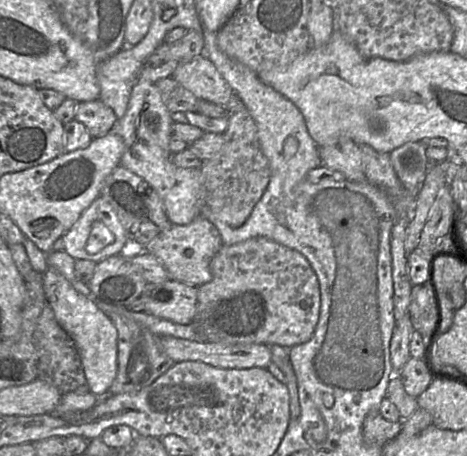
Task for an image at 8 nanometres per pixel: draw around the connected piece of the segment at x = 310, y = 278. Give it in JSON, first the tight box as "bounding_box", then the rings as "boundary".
{"bounding_box":[190,237,321,349],"boundary":[[[254,237],[234,245],[223,245],[211,261],[211,281],[197,287],[197,310],[194,320],[190,323],[195,330],[197,342],[217,344],[277,344],[290,349],[292,346],[307,342],[313,335],[320,313],[321,297],[318,277],[310,262],[298,251],[279,244],[265,237]]]}

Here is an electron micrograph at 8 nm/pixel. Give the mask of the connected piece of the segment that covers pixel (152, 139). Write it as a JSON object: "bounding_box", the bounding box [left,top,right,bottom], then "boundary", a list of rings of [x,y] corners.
{"bounding_box":[110,78,205,225],"boundary":[[[143,78],[132,88],[126,113],[117,119],[110,132],[119,135],[124,142],[119,166],[137,174],[156,190],[172,224],[187,225],[201,216],[201,208],[205,206],[204,176],[200,168],[181,168],[172,162],[170,140],[174,123],[156,82]]]}

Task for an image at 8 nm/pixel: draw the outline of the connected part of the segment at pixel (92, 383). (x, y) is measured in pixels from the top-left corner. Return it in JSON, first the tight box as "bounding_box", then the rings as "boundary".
{"bounding_box":[43,267,118,396],"boundary":[[[48,267],[43,273],[43,286],[58,323],[76,344],[90,392],[105,396],[117,374],[118,336],[114,323],[92,298],[78,293],[56,269]]]}

